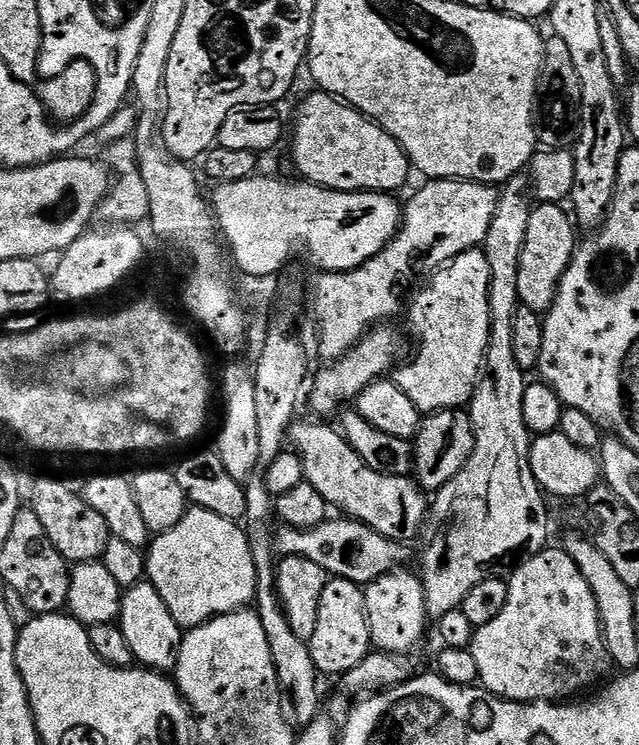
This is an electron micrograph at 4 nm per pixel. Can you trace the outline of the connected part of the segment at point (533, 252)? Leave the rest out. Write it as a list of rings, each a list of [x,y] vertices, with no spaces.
[[[537,203],[533,207],[530,214],[530,226],[526,226],[526,242],[522,246],[522,254],[518,262],[518,294],[520,295],[521,305],[541,314],[547,313],[555,302],[556,292],[560,289],[562,282],[562,274],[566,274],[578,243],[577,225],[574,223],[573,217],[567,211],[564,213],[564,210],[558,204]]]

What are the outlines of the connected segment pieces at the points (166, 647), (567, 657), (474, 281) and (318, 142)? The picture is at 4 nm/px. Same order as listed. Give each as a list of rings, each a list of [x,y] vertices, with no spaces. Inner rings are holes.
[[[141,582],[127,589],[120,597],[120,619],[122,634],[132,651],[132,659],[137,665],[153,672],[168,674],[175,669],[180,653],[180,643],[184,641],[184,632],[174,622],[174,614],[166,610],[162,594],[147,582]]]
[[[549,546],[536,556],[531,556],[525,564],[520,564],[516,571],[511,573],[508,580],[508,597],[506,598],[506,606],[502,610],[502,614],[498,618],[494,618],[494,622],[486,622],[486,626],[475,629],[470,650],[474,654],[474,662],[478,664],[478,674],[480,675],[479,683],[487,688],[502,700],[514,700],[517,704],[538,704],[541,702],[564,702],[569,698],[576,698],[579,692],[587,690],[591,684],[596,684],[610,669],[610,661],[608,651],[606,650],[606,642],[602,634],[602,626],[600,625],[600,615],[598,608],[594,602],[594,594],[590,590],[590,586],[586,586],[586,578],[582,578],[582,570],[578,570],[578,566],[574,566],[574,562],[560,546]]]
[[[483,247],[471,248],[442,268],[431,273],[428,285],[416,296],[412,309],[408,312],[408,328],[420,343],[420,353],[408,365],[397,367],[394,382],[414,402],[421,414],[451,412],[460,410],[471,401],[476,393],[484,371],[484,355],[490,338],[490,262]]]
[[[312,90],[296,112],[296,160],[307,183],[339,192],[396,194],[410,173],[408,156],[382,125],[319,90]]]

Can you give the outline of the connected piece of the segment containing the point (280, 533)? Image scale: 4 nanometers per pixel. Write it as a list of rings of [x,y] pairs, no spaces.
[[[329,518],[313,528],[289,528],[280,526],[275,529],[274,543],[281,557],[297,556],[322,566],[329,577],[349,580],[367,586],[387,572],[399,569],[408,560],[408,552],[399,540],[391,540],[351,518]]]

